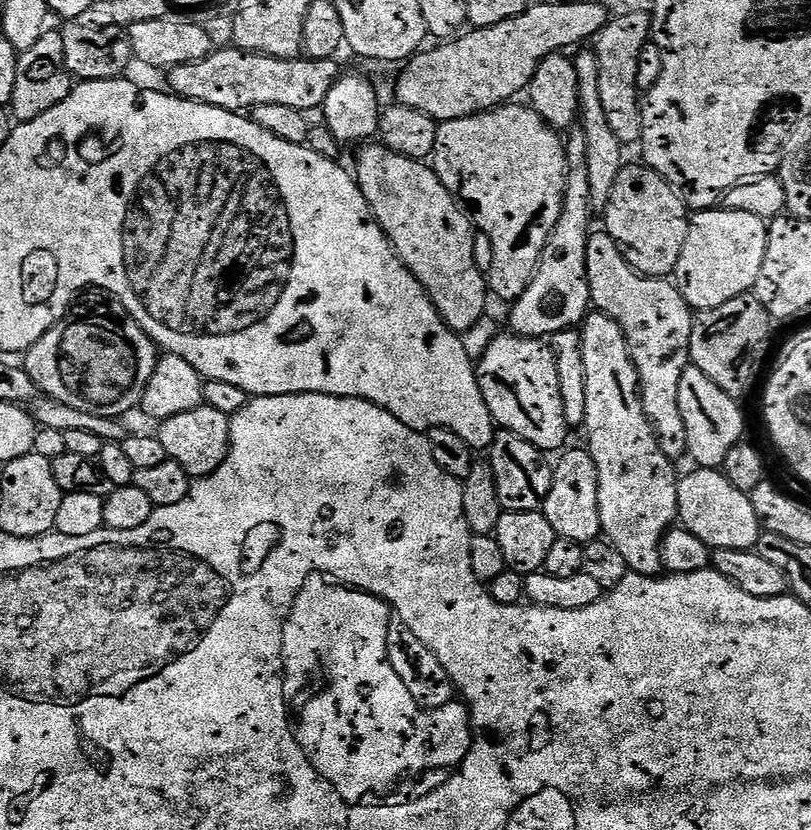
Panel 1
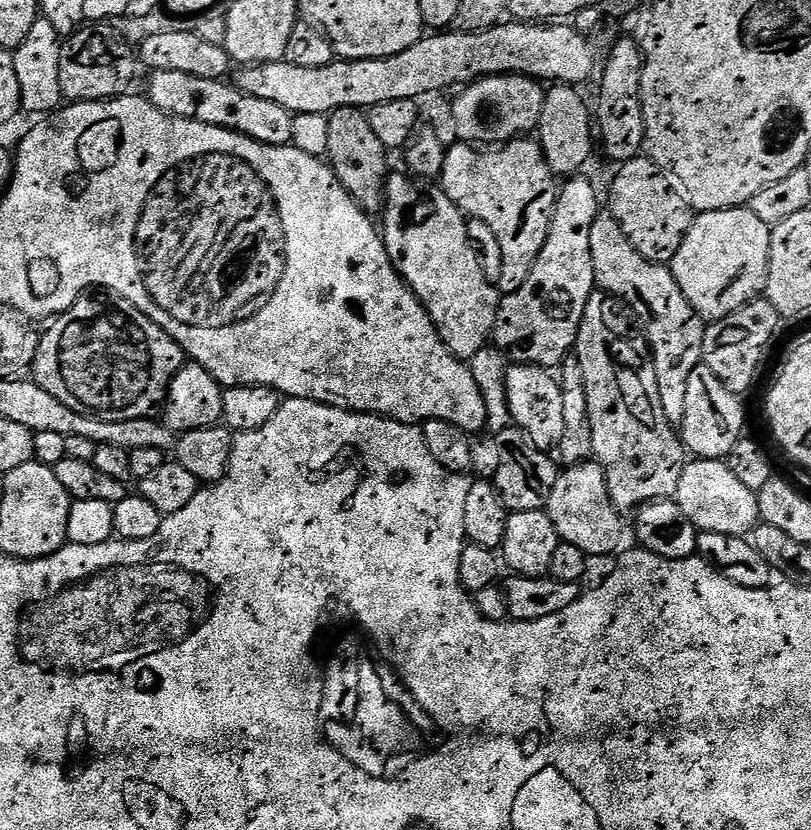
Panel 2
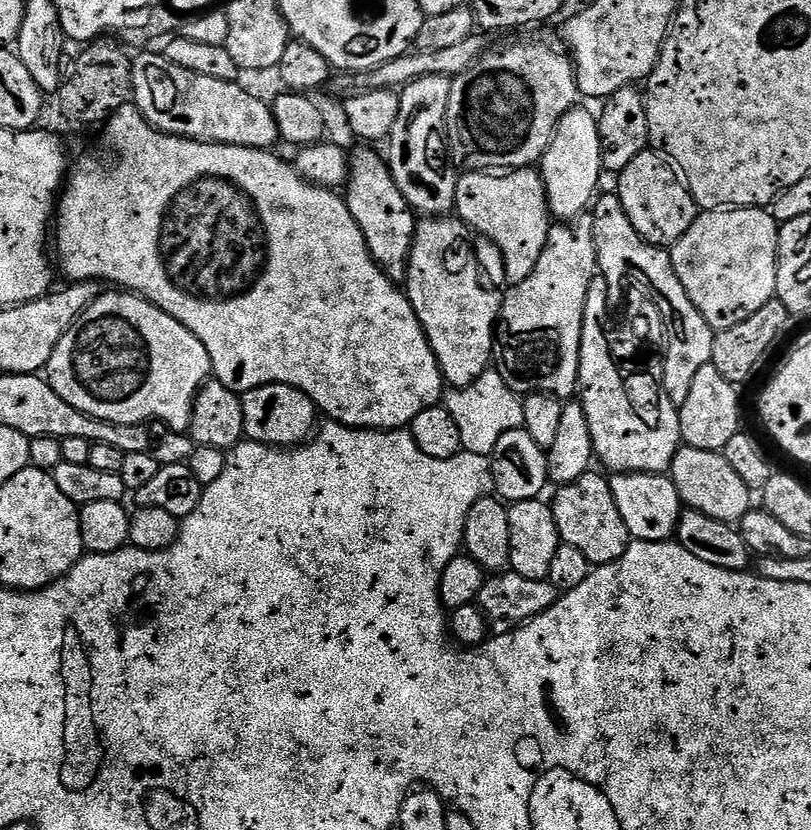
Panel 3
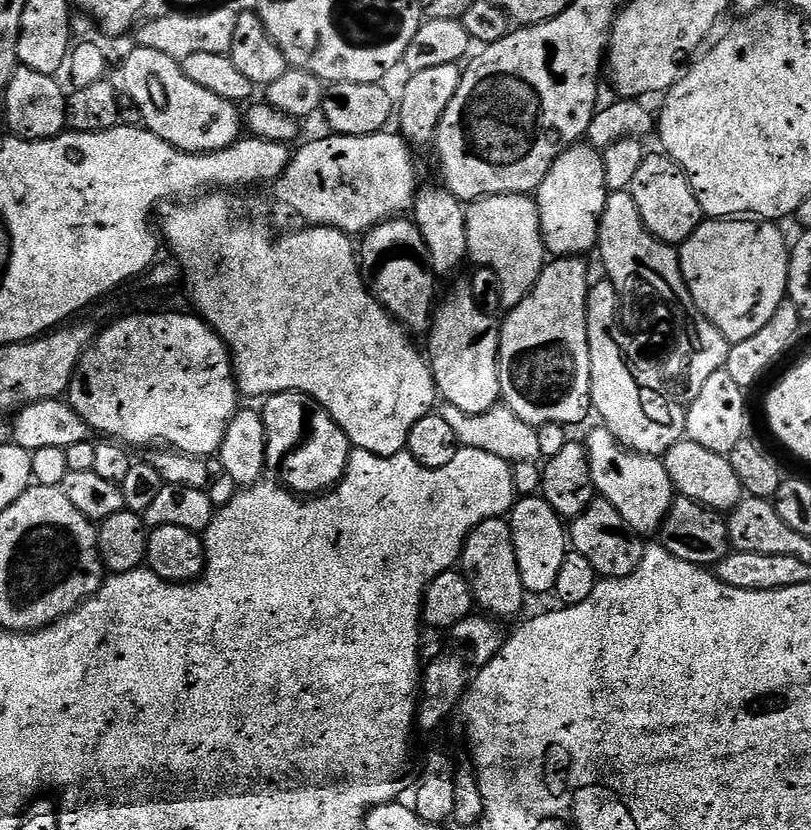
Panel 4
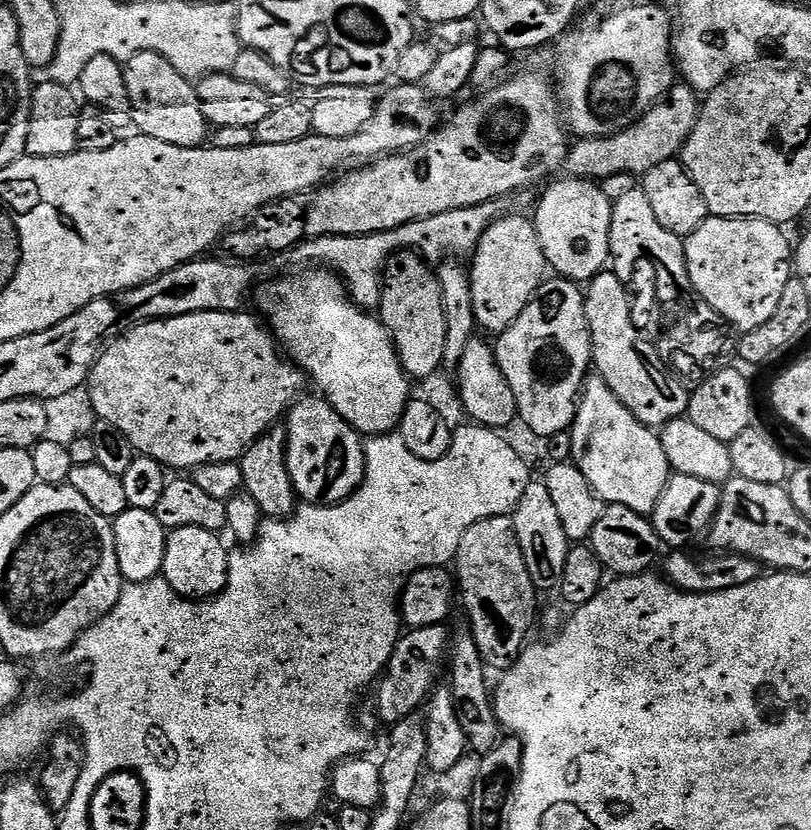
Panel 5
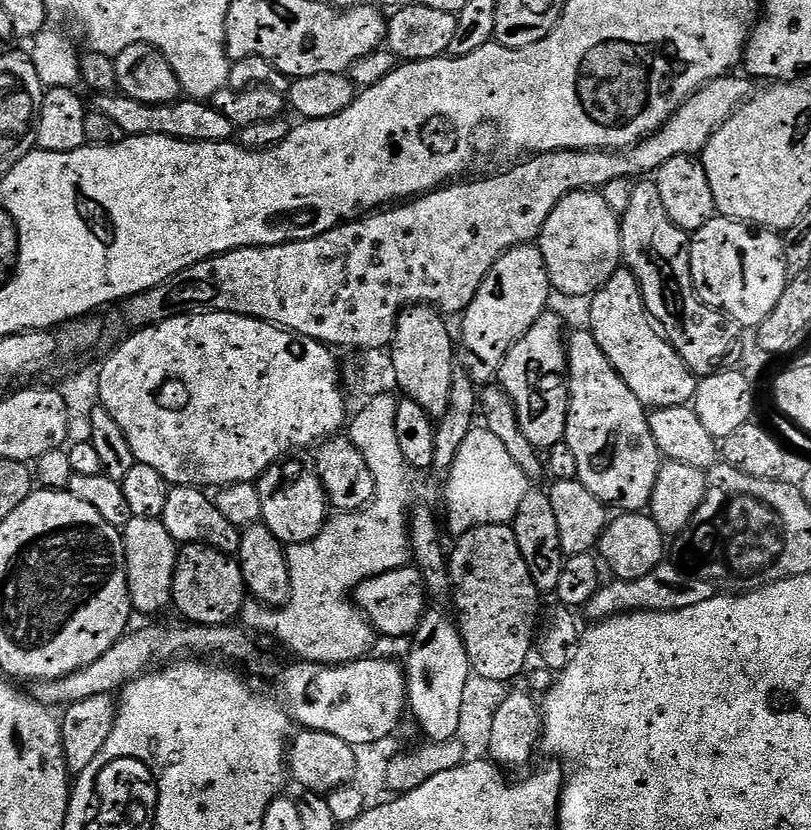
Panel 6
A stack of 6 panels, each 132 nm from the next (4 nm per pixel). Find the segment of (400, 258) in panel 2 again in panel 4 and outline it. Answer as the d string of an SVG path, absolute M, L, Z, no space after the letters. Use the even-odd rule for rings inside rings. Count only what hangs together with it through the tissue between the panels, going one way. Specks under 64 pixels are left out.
M458 292L435 309L432 323L426 333L428 348L426 359L432 369L439 395L447 402L458 406L468 414L485 413L495 407L501 399L501 382L499 371L500 327L496 325L487 309L481 307L471 293Z

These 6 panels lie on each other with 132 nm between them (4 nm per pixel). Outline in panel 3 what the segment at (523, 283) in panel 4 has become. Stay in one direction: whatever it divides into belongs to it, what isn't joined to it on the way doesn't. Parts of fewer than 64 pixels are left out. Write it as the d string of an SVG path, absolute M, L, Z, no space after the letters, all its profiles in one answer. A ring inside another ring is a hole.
M532 168L508 170L503 174L489 174L486 172L469 172L461 175L456 182L455 215L465 222L473 233L481 237L488 237L496 244L505 260L505 272L508 284L515 286L526 282L538 266L538 258L542 258L542 250L548 241L550 227L550 213L548 211L548 195L544 189L544 179L539 171Z

